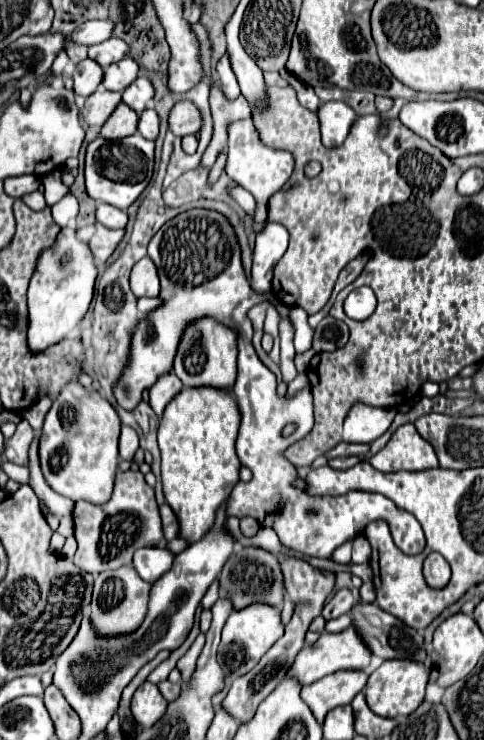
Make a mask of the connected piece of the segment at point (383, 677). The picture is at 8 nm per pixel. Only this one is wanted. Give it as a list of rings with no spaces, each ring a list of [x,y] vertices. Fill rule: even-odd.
[[[385,661],[381,667],[377,667],[365,687],[365,697],[367,697],[367,705],[371,711],[375,711],[381,717],[399,717],[399,715],[409,715],[413,713],[419,703],[425,697],[425,687],[427,687],[429,675],[423,663],[415,663],[415,661]]]

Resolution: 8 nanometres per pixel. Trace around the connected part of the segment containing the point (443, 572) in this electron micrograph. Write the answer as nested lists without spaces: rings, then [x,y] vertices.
[[[430,553],[423,564],[423,575],[427,585],[433,589],[441,589],[447,585],[451,577],[451,567],[439,553]]]

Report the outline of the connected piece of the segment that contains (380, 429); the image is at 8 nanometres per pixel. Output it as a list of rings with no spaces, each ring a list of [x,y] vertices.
[[[355,403],[343,424],[343,441],[366,444],[373,442],[389,429],[395,413],[397,409],[375,409],[369,405],[365,407],[363,403]]]

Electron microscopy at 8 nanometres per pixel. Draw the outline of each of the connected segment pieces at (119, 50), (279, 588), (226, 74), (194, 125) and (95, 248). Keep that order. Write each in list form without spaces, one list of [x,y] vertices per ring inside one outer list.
[[[111,37],[99,45],[91,45],[89,47],[89,59],[97,61],[99,65],[103,65],[103,69],[111,63],[121,61],[123,57],[129,55],[129,45],[117,37]]]
[[[261,547],[235,549],[235,553],[229,557],[227,565],[223,565],[219,573],[219,597],[231,597],[233,611],[245,609],[247,605],[253,603],[281,607],[285,599],[285,585],[283,585],[283,573],[277,557]]]
[[[223,57],[219,63],[217,63],[217,73],[219,73],[219,79],[221,79],[221,89],[223,89],[223,95],[231,99],[237,99],[239,97],[239,85],[237,85],[237,79],[229,67],[229,61],[227,57]]]
[[[189,99],[175,103],[169,115],[169,131],[177,137],[185,137],[195,135],[199,129],[201,129],[201,115],[197,107]]]
[[[95,223],[95,233],[89,241],[89,249],[91,249],[93,257],[97,261],[105,263],[111,257],[111,253],[115,251],[115,247],[119,245],[119,241],[123,239],[123,233],[125,233],[123,229],[107,229],[107,227]]]

